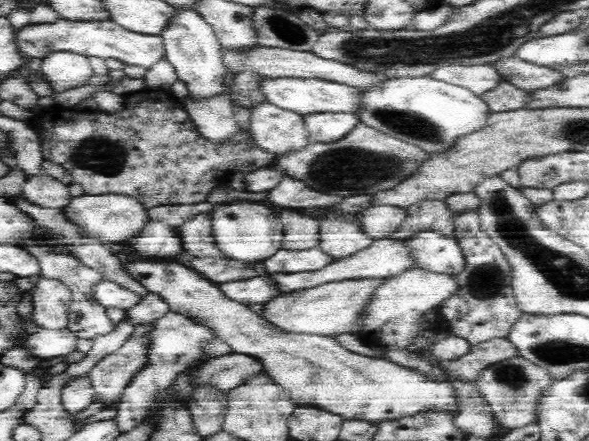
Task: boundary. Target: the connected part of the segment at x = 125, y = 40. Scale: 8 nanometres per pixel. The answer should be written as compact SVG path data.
M61 20L57 23L34 25L18 31L18 44L22 52L30 59L44 58L56 51L71 51L87 57L118 59L126 65L137 65L151 69L166 59L164 39L158 35L147 35L125 29L113 20L104 22L74 22Z

